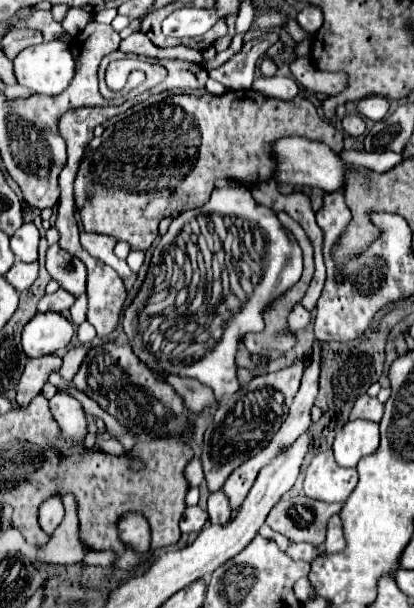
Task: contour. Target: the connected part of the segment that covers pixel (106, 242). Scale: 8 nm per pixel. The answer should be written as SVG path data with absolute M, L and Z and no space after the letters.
M81 232L81 244L83 248L89 250L91 256L99 258L101 262L105 262L107 266L115 268L117 274L121 278L127 278L133 274L132 270L129 270L127 262L125 260L119 260L115 254L113 254L113 246L115 246L115 240L107 238L107 236L101 236L101 234L95 234L95 232Z

